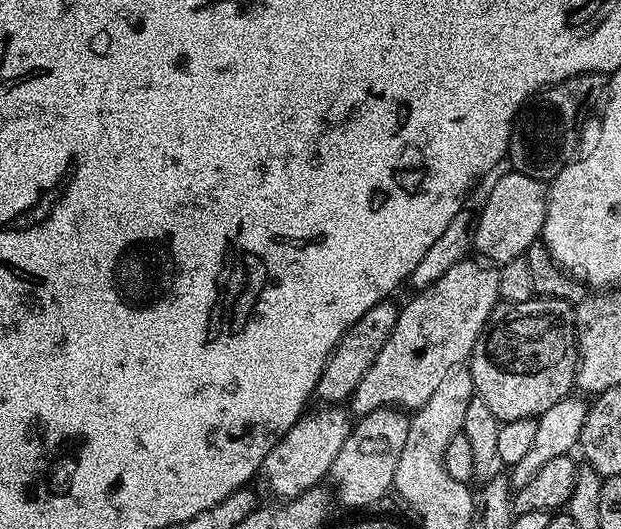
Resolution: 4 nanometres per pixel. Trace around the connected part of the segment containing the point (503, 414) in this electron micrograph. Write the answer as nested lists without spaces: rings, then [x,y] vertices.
[[[538,295],[530,297],[525,303],[500,300],[499,304],[495,306],[494,311],[489,315],[489,319],[483,328],[483,334],[477,339],[475,350],[471,352],[469,358],[469,372],[475,384],[475,392],[481,399],[485,399],[485,403],[489,403],[489,411],[493,411],[493,415],[497,415],[497,419],[501,423],[525,419],[526,417],[538,419],[545,411],[549,411],[549,407],[556,405],[556,403],[563,400],[564,397],[568,396],[575,389],[575,370],[578,368],[579,347],[577,344],[575,309],[571,303],[563,301],[561,298],[542,297]]]

